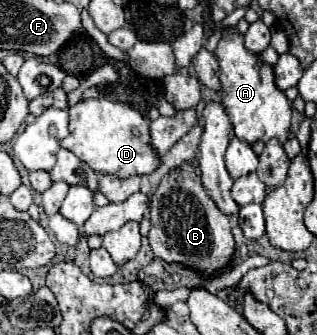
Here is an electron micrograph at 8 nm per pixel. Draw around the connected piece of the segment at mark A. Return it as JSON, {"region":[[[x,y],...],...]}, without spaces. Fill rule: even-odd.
{"region":[[[228,27],[222,31],[214,55],[220,65],[218,73],[222,83],[222,107],[230,117],[234,135],[250,145],[258,139],[268,141],[272,137],[284,143],[290,131],[292,107],[284,91],[278,89],[274,83],[274,67],[264,63],[258,53],[252,53],[244,47],[244,35],[238,33],[236,27]]]}

